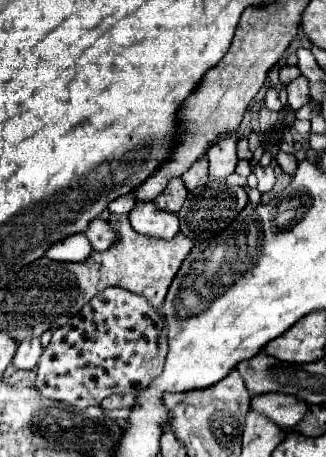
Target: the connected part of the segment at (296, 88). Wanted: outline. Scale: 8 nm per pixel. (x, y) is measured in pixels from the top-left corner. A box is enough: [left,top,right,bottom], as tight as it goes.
[287,76,309,110]

